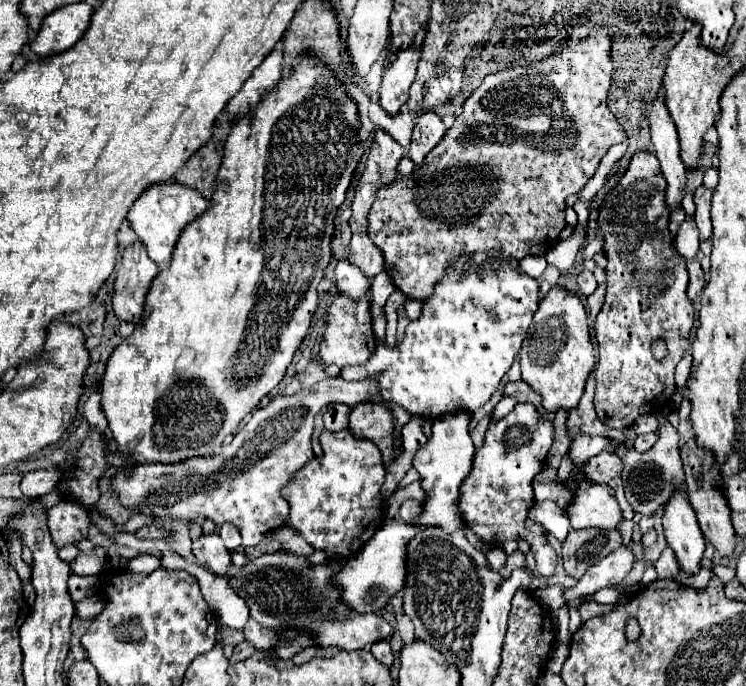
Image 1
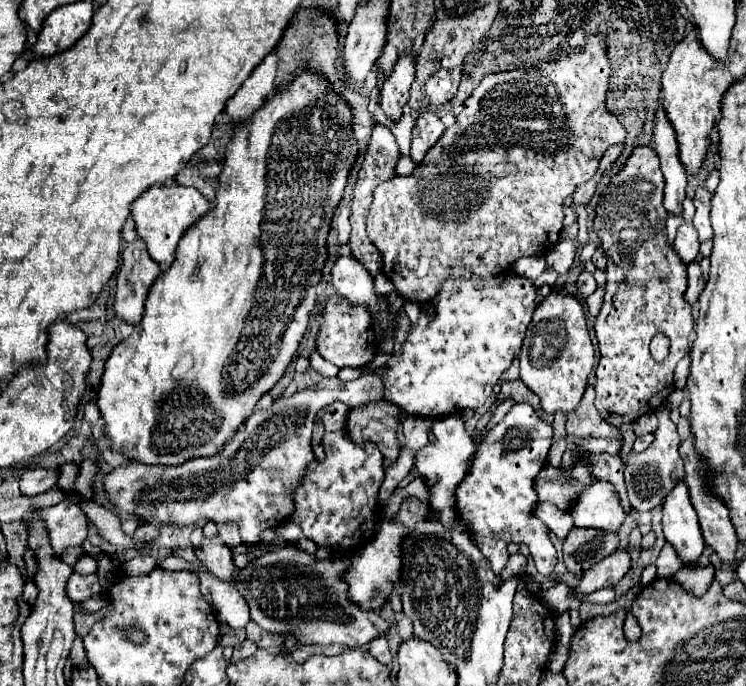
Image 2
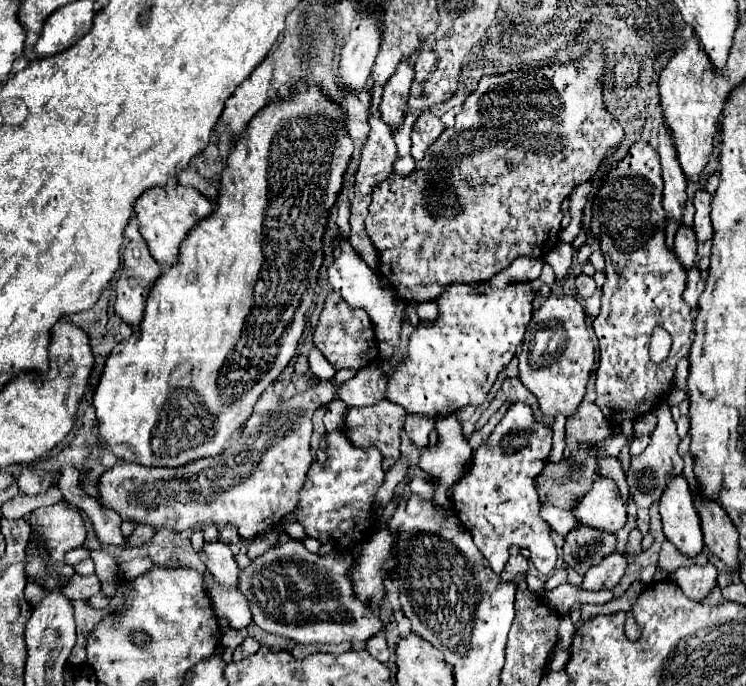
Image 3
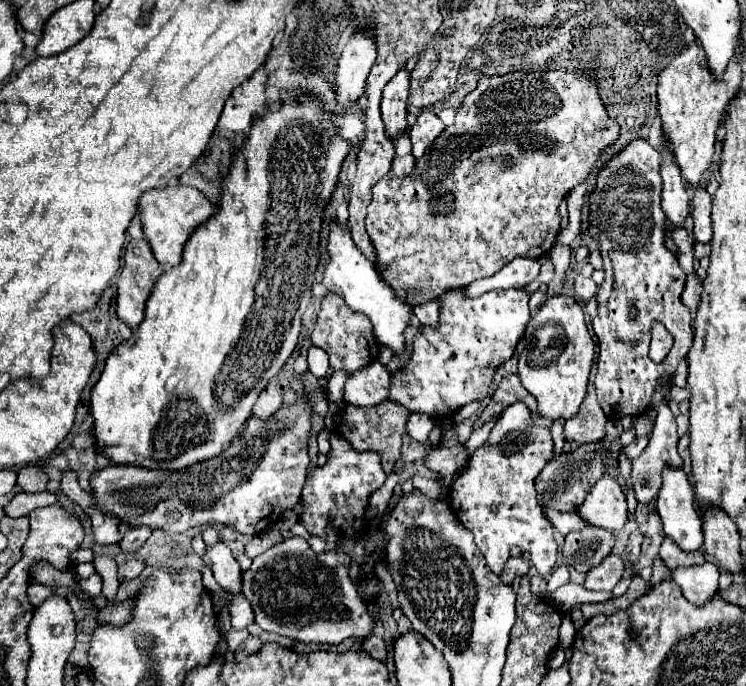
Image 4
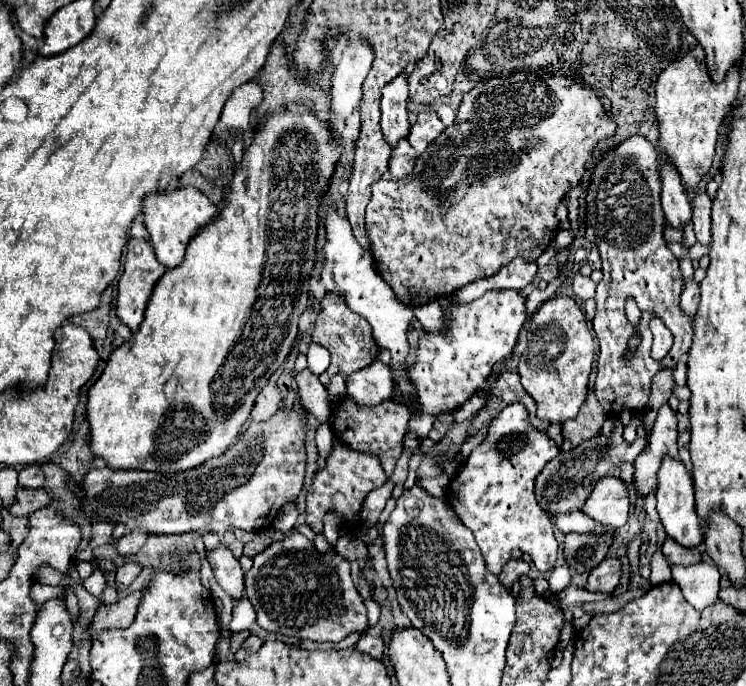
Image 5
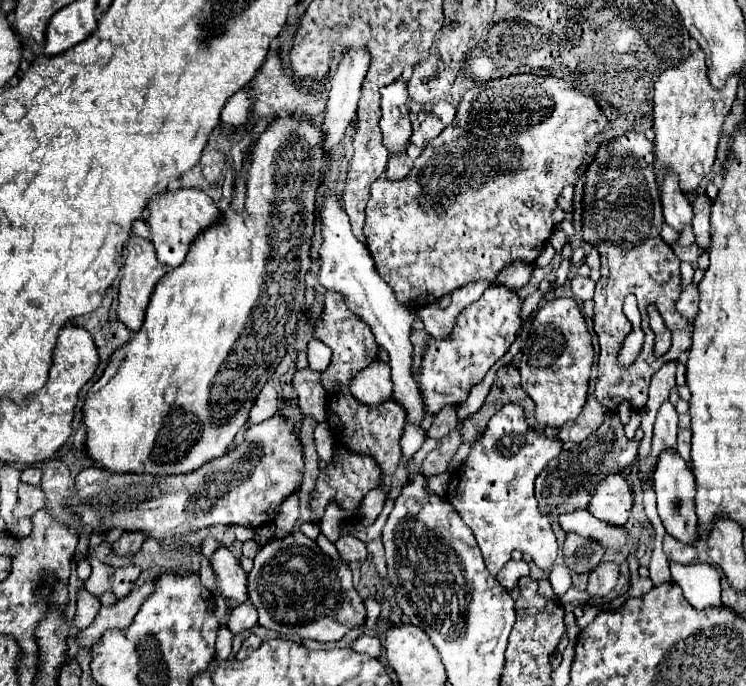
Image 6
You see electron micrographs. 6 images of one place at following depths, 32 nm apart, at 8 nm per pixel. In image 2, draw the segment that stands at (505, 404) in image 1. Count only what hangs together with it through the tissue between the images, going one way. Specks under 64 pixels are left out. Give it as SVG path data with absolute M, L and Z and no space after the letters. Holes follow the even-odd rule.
M502 400L502 402L494 408L494 412L492 412L492 418L490 418L490 424L486 426L486 432L488 432L492 426L496 426L496 424L510 412L512 406L514 406L514 400Z

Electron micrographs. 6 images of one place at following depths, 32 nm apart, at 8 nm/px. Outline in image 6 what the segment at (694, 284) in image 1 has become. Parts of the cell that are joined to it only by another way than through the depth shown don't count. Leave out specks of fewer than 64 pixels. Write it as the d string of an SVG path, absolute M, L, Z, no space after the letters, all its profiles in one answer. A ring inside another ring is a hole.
M694 284L686 286L686 288L682 290L680 300L678 300L676 306L678 306L678 310L680 310L680 314L682 314L684 318L694 320L696 314L698 314L698 286L694 286Z

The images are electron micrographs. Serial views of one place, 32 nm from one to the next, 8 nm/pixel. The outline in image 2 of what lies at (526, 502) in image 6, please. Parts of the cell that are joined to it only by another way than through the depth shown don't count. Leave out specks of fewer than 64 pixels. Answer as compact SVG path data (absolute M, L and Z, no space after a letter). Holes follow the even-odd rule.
M514 404L512 410L504 416L502 422L498 422L482 440L482 444L478 446L470 472L466 474L466 478L460 482L458 490L456 490L456 508L460 514L460 520L468 526L468 530L474 534L476 538L476 546L480 548L480 552L490 560L492 570L496 574L500 574L500 570L506 566L508 560L508 552L506 552L506 544L508 542L516 542L516 544L528 544L532 558L536 562L536 570L542 576L552 576L554 566L556 566L556 550L548 538L548 528L534 518L534 508L536 508L536 492L534 492L534 478L536 474L544 468L546 464L546 456L548 450L552 446L552 426L544 420L538 418L538 414L534 412L534 408L530 404Z

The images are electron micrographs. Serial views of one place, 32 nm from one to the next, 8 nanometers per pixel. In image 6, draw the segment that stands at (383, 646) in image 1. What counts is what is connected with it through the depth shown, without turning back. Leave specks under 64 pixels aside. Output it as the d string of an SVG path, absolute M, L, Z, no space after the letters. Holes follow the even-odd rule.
M362 634L362 636L352 644L352 650L364 652L364 654L368 654L368 656L372 656L372 658L378 658L378 656L382 654L382 642L380 642L378 636L366 636L366 634Z

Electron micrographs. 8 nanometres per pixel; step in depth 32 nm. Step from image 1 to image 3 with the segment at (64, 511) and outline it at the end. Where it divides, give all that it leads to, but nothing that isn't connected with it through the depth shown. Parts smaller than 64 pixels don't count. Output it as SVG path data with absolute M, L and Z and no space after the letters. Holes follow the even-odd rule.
M58 502L54 506L46 506L46 508L38 508L32 512L30 518L32 528L38 528L38 532L44 538L44 550L48 550L48 554L52 554L54 562L64 562L64 554L72 548L80 548L86 540L86 526L82 520L82 514L76 506L68 504L68 502Z

